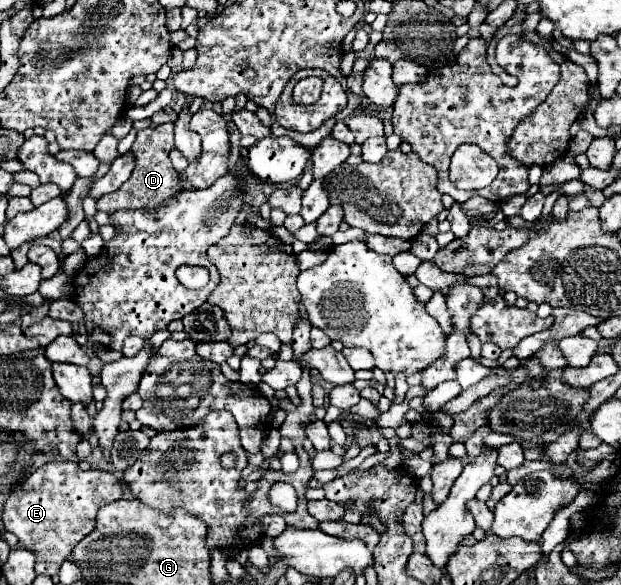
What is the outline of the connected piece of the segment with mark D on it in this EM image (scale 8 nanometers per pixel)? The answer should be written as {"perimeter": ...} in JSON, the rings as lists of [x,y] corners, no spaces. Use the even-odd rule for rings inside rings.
{"perimeter":[[[174,122],[160,124],[156,128],[146,128],[138,130],[136,140],[132,144],[132,154],[134,154],[134,170],[132,176],[116,190],[110,194],[104,194],[102,198],[96,200],[96,208],[100,212],[106,212],[108,216],[116,214],[118,210],[146,210],[152,212],[162,202],[168,202],[180,192],[180,176],[174,170],[170,162],[170,150],[174,148]]]}

